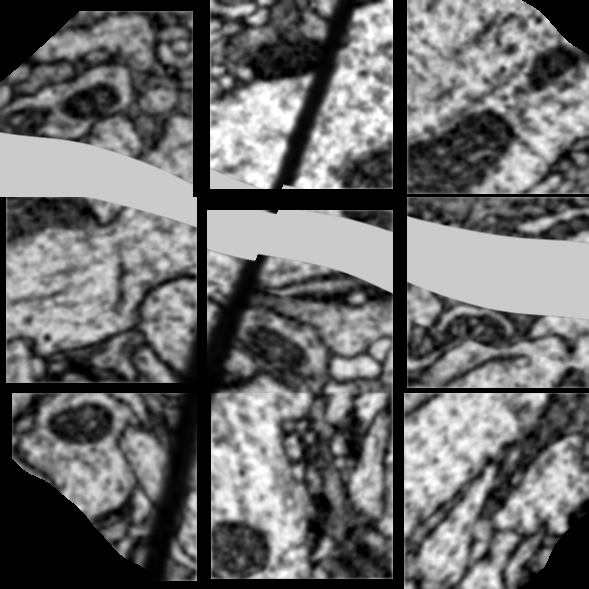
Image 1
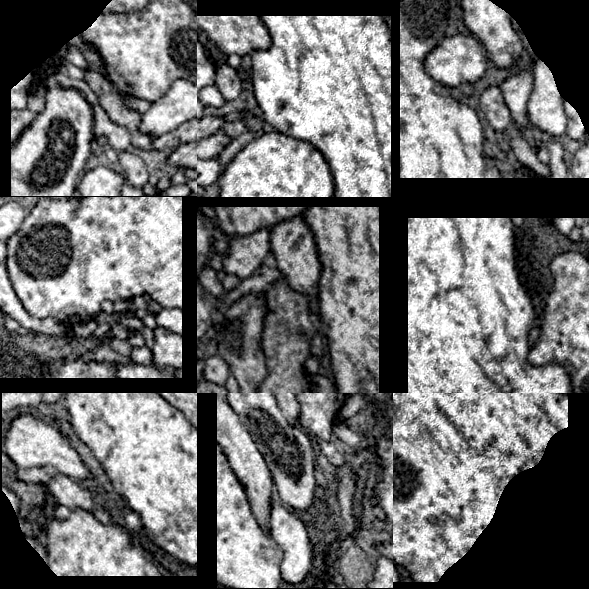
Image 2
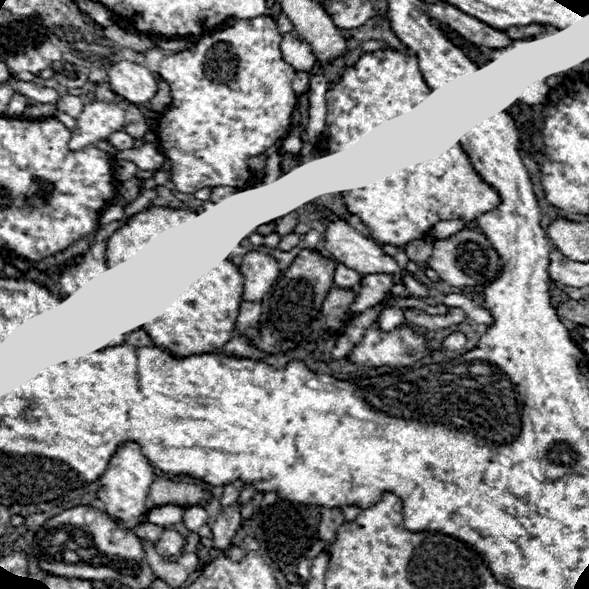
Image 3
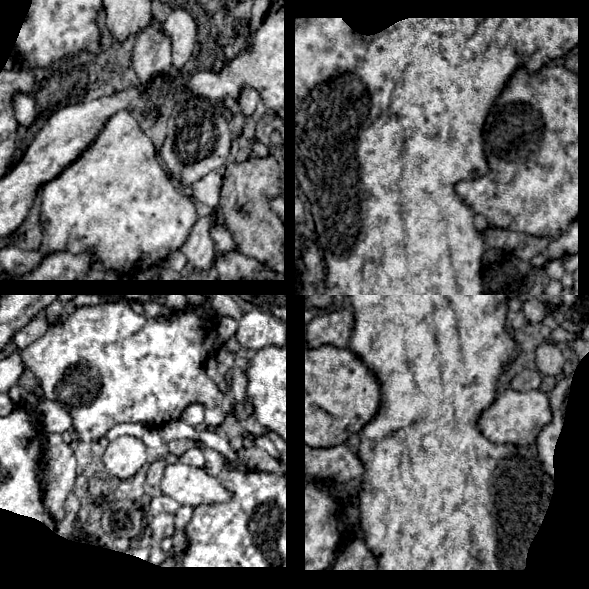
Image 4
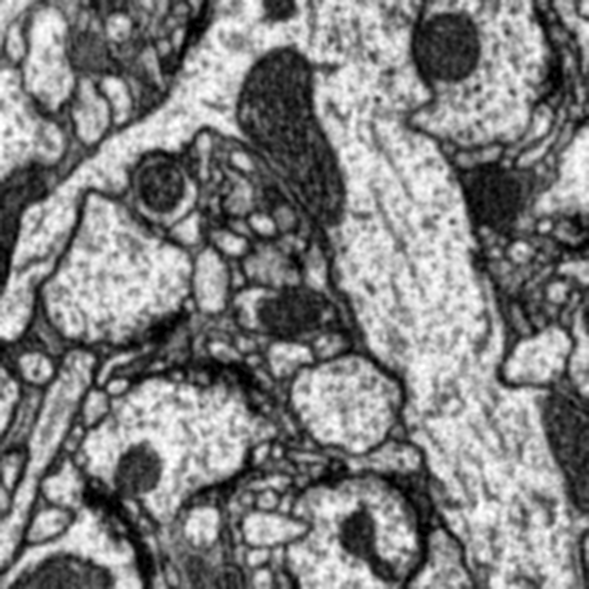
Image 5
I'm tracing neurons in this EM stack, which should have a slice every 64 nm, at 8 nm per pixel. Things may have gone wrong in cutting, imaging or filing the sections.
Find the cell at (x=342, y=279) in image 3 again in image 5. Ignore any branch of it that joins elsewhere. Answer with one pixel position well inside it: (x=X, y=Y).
(x=238, y=279)

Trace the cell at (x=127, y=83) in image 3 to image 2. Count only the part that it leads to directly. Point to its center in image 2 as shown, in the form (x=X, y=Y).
(x=100, y=189)

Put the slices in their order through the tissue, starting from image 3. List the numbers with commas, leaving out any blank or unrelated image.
3, 5, 4, 1, 2

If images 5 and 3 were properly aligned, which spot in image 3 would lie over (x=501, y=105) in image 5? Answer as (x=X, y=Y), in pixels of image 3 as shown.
(x=362, y=586)

